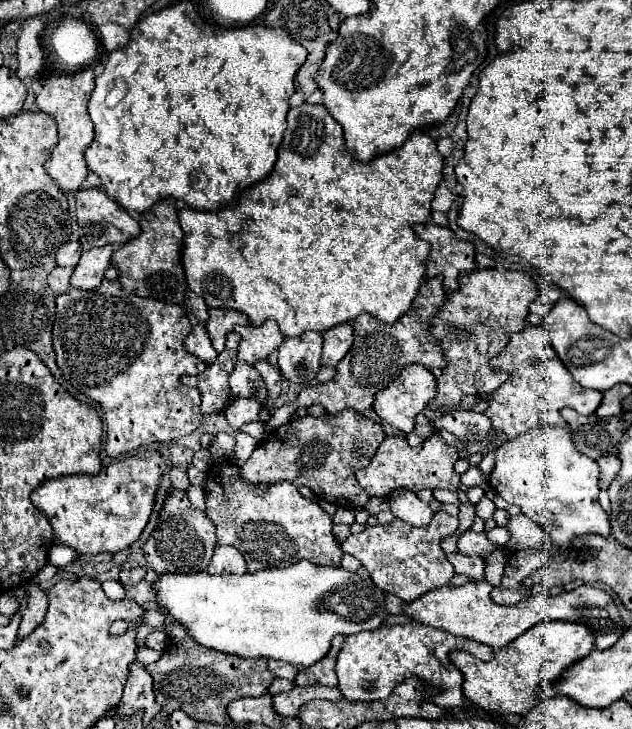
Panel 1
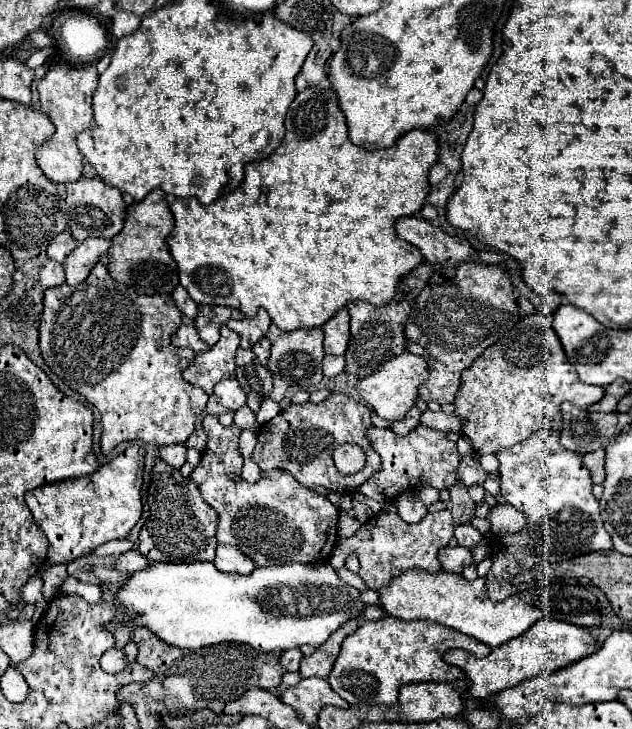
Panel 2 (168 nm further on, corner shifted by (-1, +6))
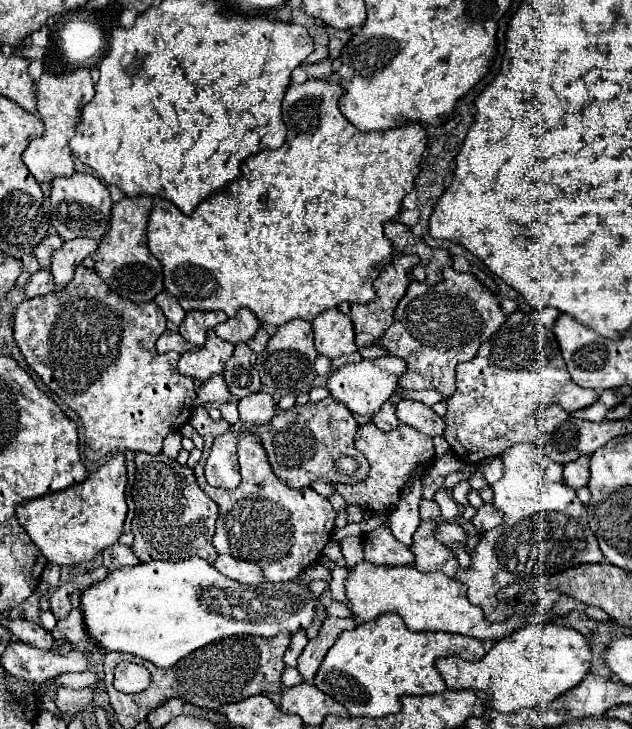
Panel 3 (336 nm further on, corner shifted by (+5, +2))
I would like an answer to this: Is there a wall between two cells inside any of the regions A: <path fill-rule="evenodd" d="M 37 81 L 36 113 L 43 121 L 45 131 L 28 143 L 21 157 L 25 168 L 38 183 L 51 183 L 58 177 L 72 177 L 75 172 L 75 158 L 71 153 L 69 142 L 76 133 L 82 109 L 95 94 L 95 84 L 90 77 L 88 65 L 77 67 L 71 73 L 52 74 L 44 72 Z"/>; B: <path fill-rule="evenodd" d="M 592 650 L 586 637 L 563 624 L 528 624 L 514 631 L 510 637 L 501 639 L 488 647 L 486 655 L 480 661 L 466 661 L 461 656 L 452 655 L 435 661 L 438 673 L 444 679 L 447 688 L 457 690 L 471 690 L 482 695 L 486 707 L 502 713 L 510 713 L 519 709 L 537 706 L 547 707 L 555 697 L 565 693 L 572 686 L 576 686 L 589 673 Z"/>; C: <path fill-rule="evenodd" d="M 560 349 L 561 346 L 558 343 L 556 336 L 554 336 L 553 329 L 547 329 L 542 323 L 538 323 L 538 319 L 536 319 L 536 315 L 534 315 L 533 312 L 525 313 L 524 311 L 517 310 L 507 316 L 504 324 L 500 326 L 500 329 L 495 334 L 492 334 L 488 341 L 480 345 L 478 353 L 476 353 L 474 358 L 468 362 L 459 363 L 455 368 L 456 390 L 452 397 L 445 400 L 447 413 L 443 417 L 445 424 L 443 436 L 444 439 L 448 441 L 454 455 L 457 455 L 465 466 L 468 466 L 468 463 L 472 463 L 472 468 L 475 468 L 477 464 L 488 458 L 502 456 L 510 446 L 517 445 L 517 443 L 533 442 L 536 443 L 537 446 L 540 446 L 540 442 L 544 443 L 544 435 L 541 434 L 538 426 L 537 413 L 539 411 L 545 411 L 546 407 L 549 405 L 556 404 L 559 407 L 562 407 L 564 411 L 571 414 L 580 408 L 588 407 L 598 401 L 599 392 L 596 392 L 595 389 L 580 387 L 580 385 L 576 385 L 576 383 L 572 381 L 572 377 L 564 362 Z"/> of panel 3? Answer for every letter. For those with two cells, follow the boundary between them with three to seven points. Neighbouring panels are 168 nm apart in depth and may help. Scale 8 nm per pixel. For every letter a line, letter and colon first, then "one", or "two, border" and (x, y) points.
A: one
B: one
C: one

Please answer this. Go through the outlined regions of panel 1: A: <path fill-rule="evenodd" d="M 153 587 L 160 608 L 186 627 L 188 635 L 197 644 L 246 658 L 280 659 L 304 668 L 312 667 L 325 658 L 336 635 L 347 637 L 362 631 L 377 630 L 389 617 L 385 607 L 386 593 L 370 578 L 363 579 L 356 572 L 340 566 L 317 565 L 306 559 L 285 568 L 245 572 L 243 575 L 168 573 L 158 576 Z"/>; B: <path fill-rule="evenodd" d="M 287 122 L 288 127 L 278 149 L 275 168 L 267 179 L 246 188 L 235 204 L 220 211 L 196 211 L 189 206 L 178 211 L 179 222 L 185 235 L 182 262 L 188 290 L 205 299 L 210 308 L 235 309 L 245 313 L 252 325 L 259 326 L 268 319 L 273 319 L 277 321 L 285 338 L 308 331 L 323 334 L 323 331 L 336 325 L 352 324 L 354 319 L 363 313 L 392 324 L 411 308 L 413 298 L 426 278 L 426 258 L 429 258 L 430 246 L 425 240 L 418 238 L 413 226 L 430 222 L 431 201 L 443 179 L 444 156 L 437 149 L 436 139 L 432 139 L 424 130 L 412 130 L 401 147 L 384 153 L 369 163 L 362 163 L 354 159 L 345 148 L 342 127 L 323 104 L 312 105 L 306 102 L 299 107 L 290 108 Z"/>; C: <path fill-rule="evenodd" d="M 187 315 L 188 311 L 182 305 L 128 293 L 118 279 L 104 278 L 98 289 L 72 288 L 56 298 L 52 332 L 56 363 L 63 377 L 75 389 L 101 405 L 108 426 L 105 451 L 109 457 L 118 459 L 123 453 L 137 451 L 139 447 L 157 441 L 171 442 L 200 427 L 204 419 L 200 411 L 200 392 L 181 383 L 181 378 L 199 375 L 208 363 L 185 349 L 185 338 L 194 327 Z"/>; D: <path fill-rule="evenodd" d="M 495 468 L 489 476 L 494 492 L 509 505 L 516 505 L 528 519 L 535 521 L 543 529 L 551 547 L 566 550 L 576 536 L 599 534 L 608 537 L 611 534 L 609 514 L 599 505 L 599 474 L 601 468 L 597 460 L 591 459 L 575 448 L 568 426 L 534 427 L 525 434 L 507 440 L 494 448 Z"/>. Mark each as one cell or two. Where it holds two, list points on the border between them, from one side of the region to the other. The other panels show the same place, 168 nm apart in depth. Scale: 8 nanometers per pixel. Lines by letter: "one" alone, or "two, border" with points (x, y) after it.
A: one
B: one
C: one
D: one

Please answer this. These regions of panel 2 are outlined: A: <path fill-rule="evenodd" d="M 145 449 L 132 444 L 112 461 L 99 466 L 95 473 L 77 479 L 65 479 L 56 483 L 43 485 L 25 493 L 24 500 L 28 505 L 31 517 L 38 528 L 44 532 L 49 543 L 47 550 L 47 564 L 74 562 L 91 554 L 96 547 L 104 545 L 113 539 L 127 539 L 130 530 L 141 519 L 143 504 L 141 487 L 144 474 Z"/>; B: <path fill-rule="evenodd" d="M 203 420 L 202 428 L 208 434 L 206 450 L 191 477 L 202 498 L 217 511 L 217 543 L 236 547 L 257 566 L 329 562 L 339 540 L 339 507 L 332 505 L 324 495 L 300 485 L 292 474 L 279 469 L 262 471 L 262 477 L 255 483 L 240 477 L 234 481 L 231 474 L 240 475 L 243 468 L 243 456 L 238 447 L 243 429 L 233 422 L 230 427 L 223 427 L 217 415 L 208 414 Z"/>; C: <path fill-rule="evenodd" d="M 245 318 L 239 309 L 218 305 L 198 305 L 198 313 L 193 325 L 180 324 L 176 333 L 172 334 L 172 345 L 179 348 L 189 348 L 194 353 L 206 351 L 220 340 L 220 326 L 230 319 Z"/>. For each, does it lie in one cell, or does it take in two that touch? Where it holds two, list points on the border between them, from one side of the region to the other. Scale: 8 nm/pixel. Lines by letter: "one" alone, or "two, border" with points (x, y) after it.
A: one
B: one
C: two, border (193, 324), (197, 334), (210, 346)

